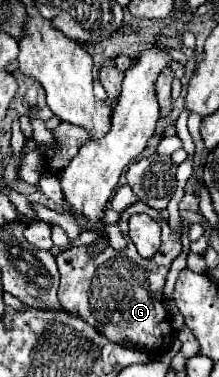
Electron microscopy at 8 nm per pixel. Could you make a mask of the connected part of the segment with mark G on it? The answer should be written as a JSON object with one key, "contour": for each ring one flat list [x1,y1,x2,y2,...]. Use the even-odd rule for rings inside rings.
{"contour":[[143,201,127,207,117,221,125,239,129,239,127,219,135,213,147,213,159,223,161,249,151,259,143,259,131,241,121,251,115,251,111,245,107,245,101,253,97,253,97,257,89,257,89,253,85,253,87,245,63,251,57,257,57,267,61,273,59,301,65,311,81,319,97,319,95,329,103,329,103,335,109,341,119,345,129,341,133,347,145,347,147,353,151,353,153,357,161,357,161,353,165,353,175,339,171,317,163,305,163,285,173,259,181,253,181,239,167,227,167,221,159,215,159,211,151,209]]}

